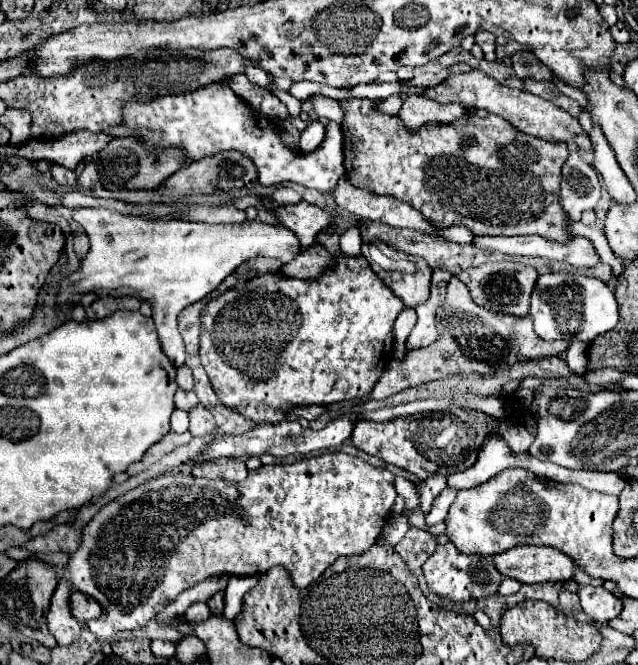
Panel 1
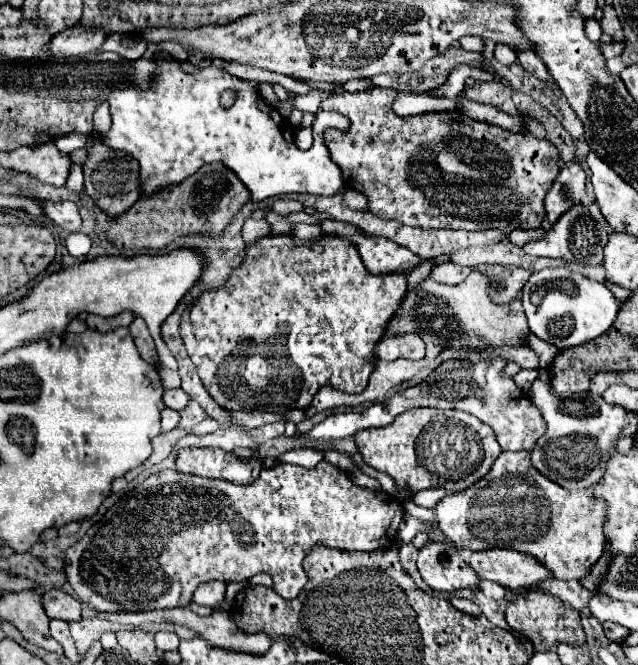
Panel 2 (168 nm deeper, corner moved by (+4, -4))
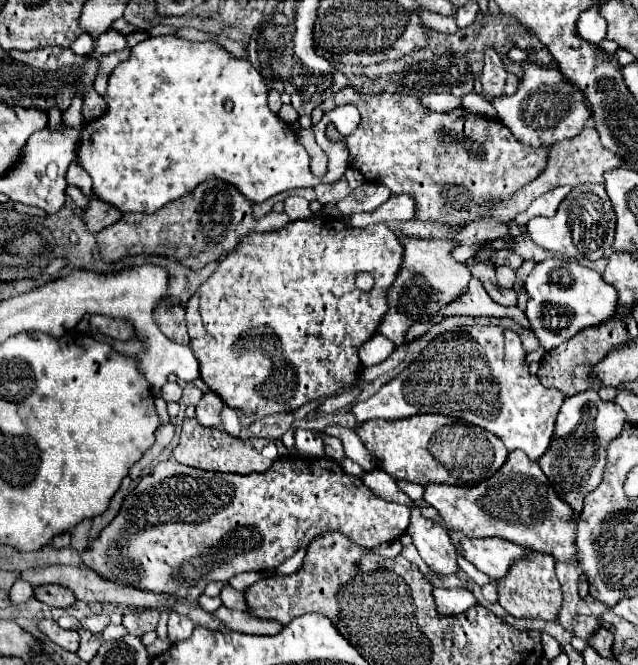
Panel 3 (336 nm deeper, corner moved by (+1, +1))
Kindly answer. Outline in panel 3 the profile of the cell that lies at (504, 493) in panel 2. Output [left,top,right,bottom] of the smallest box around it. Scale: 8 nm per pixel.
[423,451,575,561]

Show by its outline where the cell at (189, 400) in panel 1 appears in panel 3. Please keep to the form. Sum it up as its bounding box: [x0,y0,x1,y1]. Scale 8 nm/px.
[161,383,183,403]

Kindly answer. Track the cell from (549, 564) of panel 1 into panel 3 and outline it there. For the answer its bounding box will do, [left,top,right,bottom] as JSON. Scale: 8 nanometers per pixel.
[459,537,525,581]

